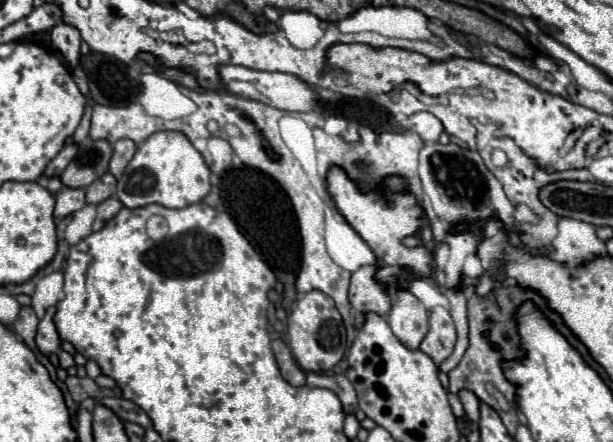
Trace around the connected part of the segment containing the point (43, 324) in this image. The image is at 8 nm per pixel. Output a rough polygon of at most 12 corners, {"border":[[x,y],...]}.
{"border":[[55,307],[45,311],[39,321],[37,347],[45,355],[55,353],[61,345],[53,325]]}

